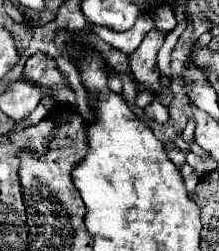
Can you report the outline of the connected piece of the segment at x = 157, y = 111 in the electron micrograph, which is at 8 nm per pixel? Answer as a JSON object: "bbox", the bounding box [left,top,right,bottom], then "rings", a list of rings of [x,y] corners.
{"bbox":[145,95,169,123],"rings":[[[155,95],[155,101],[145,109],[145,113],[147,113],[149,119],[153,119],[153,121],[157,121],[157,123],[167,123],[167,119],[169,119],[167,109],[159,103],[159,95]]]}

